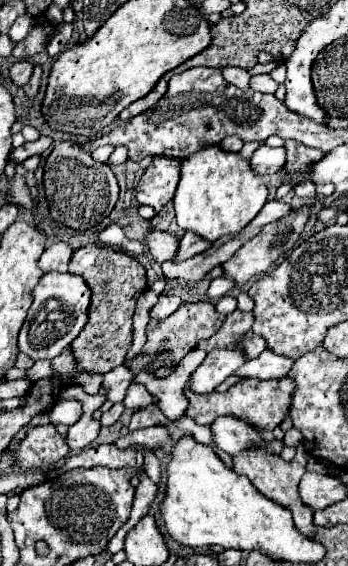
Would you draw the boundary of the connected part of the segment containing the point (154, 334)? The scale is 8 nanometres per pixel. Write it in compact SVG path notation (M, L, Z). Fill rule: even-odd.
M195 302L195 304L183 304L177 308L177 312L173 312L169 318L165 320L151 320L147 324L147 342L141 350L141 354L137 354L129 366L129 370L137 376L143 370L157 370L161 366L177 366L181 362L181 358L191 352L201 340L211 338L223 324L225 316L219 314L215 310L215 306L211 302ZM169 352L169 356L165 360L159 360L157 356Z

